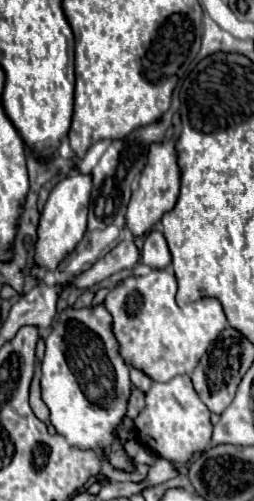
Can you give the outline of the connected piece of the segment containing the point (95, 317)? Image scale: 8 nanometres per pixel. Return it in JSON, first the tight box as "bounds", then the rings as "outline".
{"bounds":[42,305,134,473],"outline":[[[104,305],[94,309],[64,309],[56,315],[52,333],[46,339],[46,355],[42,361],[42,401],[50,409],[50,423],[72,447],[104,451],[106,461],[118,469],[132,473],[134,459],[124,451],[124,443],[116,435],[132,393],[130,369],[118,355],[112,335],[112,317]]]}

